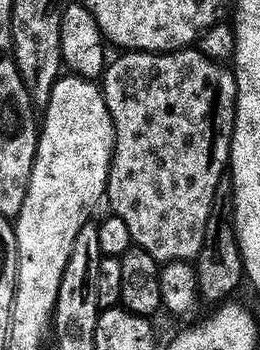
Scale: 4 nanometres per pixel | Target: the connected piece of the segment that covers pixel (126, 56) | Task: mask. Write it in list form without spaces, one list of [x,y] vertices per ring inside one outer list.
[[[197,49],[152,53],[150,51],[133,51],[120,54],[120,59],[110,64],[101,76],[101,90],[111,120],[115,126],[115,154],[111,156],[111,172],[107,178],[106,202],[111,202],[114,218],[129,225],[131,242],[149,253],[161,265],[168,263],[185,263],[198,260],[202,255],[211,219],[211,206],[215,203],[215,194],[219,191],[219,182],[224,182],[225,172],[231,157],[231,129],[235,126],[235,84],[223,76],[224,68],[205,57]]]

